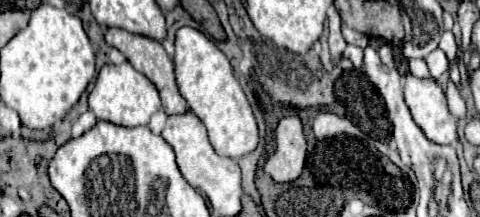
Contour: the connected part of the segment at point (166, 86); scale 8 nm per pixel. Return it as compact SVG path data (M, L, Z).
M108 28L108 30L106 30L106 44L112 46L112 48L118 48L118 50L126 56L126 60L158 88L160 98L162 98L164 112L166 112L168 116L188 112L186 100L184 100L184 98L180 96L180 92L178 92L178 84L176 84L176 76L174 76L174 64L172 64L172 60L166 56L166 50L162 48L160 42L150 40L150 38L146 38L146 36L130 34L130 32L120 30L120 28Z

